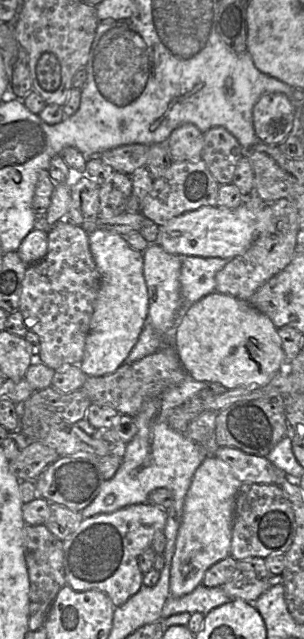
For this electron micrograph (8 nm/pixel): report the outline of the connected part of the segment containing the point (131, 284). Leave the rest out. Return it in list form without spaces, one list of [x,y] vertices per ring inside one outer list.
[[[95,229],[88,235],[100,286],[79,367],[88,377],[99,377],[114,373],[124,364],[148,323],[149,299],[143,273],[143,252],[133,249],[117,232]]]

